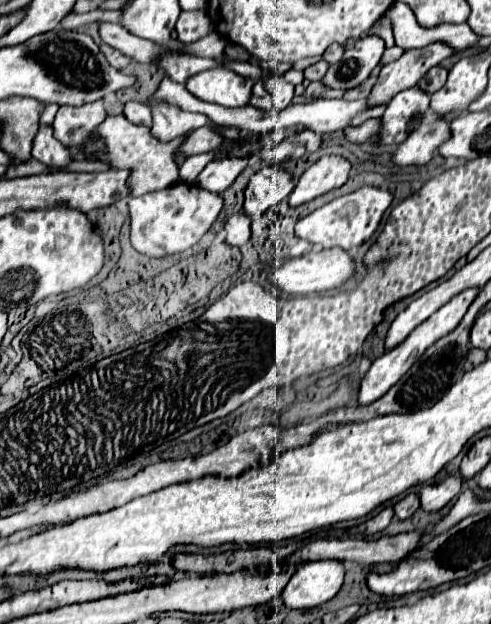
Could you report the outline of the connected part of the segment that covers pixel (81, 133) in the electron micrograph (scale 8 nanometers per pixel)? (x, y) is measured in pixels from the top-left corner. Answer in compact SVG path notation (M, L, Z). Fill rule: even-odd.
M102 100L84 104L84 106L62 106L54 118L54 136L66 146L68 150L82 150L86 156L106 150L102 142L94 142L90 134L94 134L96 126L104 122L106 110Z

